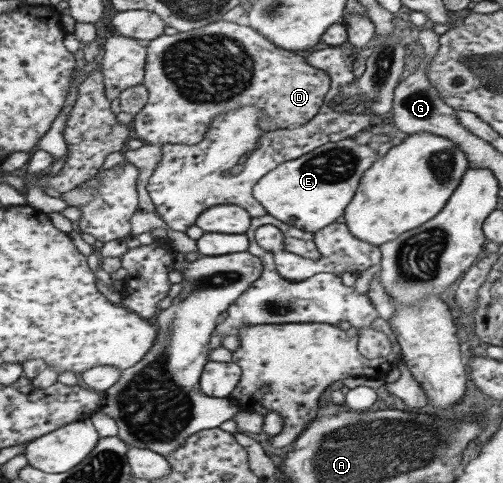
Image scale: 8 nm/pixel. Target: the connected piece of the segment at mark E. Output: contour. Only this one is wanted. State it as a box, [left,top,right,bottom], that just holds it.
[253,137,379,234]

